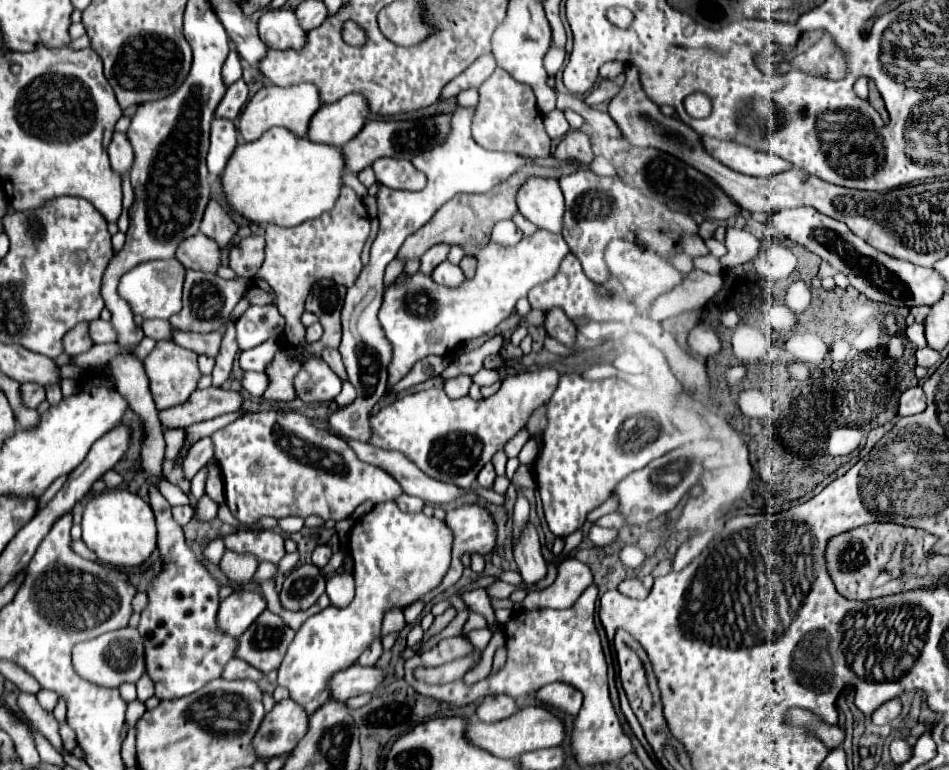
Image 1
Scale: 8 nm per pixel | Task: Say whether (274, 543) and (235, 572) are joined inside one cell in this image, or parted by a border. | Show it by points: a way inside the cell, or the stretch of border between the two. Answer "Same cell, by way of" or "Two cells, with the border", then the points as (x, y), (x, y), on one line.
Two cells, with the border (225, 550), (231, 550), (236, 554), (253, 554), (259, 563)

